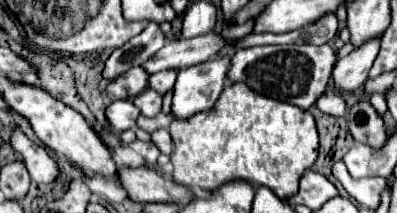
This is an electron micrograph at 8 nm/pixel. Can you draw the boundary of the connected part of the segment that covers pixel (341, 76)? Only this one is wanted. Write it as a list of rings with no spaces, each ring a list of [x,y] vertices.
[[[372,39],[366,45],[354,49],[344,59],[338,59],[338,63],[332,69],[334,89],[340,93],[356,91],[368,79],[368,71],[374,63],[374,57],[378,55],[378,49],[380,39]]]

